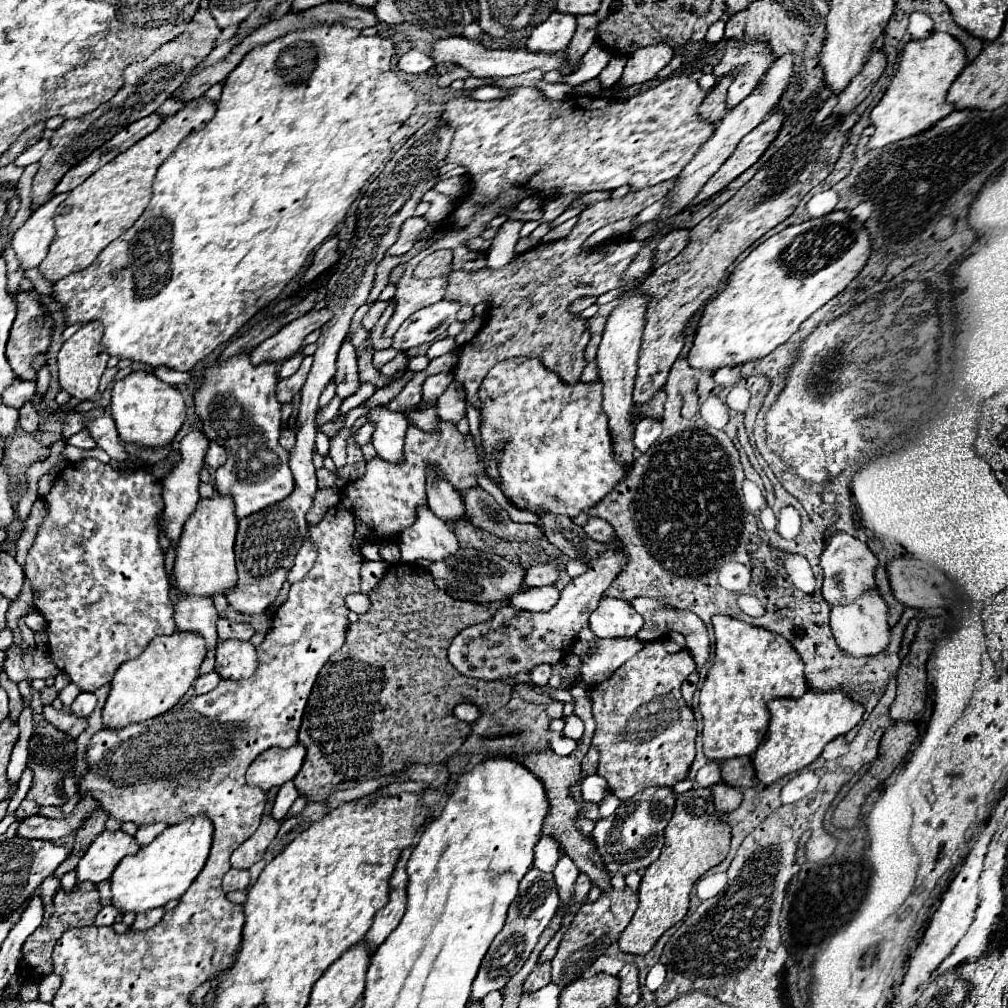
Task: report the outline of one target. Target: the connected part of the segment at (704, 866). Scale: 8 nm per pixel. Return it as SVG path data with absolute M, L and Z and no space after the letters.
M699 787L677 795L673 819L665 827L663 851L659 859L651 863L643 873L639 885L639 907L631 923L619 937L619 949L623 953L633 955L645 955L647 951L651 951L657 939L687 915L693 883L705 871L719 865L727 857L729 843L731 843L729 825L717 815L713 795L709 789Z

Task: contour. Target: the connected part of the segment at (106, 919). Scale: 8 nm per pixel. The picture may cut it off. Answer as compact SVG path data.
M107 905L107 907L103 907L103 909L99 911L99 915L95 917L95 925L97 925L97 927L113 925L113 923L115 923L115 917L117 917L117 915L119 915L117 907L113 907L113 905Z

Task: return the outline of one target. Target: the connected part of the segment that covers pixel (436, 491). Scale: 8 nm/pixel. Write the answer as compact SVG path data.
M431 471L427 479L427 507L445 523L455 523L465 517L461 497L437 471Z

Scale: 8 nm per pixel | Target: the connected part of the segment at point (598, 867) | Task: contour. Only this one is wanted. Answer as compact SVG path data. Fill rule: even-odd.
M577 681L573 687L571 687L571 695L575 699L575 715L579 715L585 723L585 733L583 737L579 739L577 743L577 749L573 751L573 755L569 757L559 757L551 751L543 751L541 755L527 755L527 757L517 757L517 761L521 761L525 767L529 767L529 771L533 771L545 785L545 791L547 791L547 799L549 799L549 813L545 817L545 825L543 825L543 835L551 835L555 837L563 851L573 859L573 863L579 867L581 873L589 875L591 883L597 885L601 889L601 893L609 893L611 891L611 877L609 873L605 871L605 863L601 861L601 855L593 843L593 839L589 835L583 835L575 821L579 817L579 803L577 799L571 795L571 787L581 779L581 761L591 745L591 739L593 739L593 731L595 731L595 723L593 723L593 717L591 717L591 705L589 705L589 687L583 683L583 681Z

